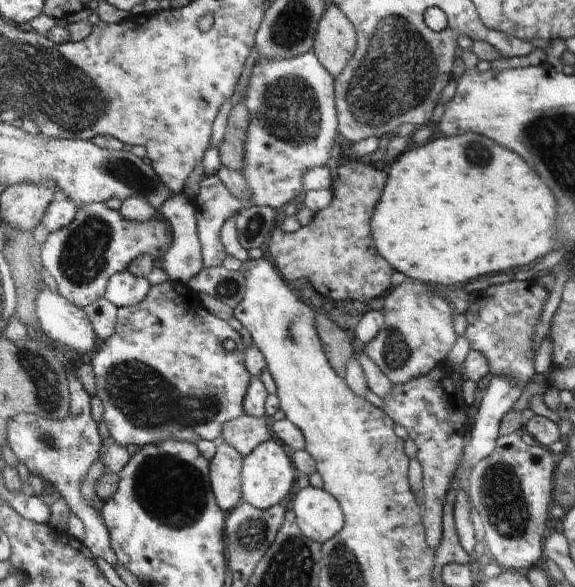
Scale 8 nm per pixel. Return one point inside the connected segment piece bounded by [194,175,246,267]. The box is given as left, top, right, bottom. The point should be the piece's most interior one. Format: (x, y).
(215, 204)

